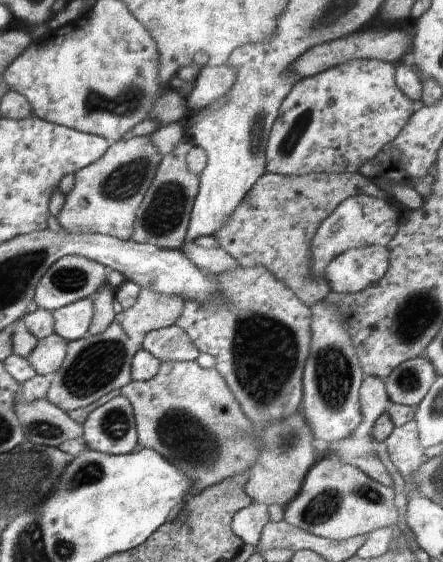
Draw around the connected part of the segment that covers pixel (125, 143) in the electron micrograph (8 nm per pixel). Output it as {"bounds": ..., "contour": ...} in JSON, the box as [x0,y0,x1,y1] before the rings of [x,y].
{"bounds":[59,135,162,241],"contour":[[[151,135],[127,137],[110,143],[104,155],[78,170],[73,189],[64,196],[59,224],[67,233],[99,233],[129,241],[134,231],[138,206],[156,175],[162,154],[151,143]]]}

